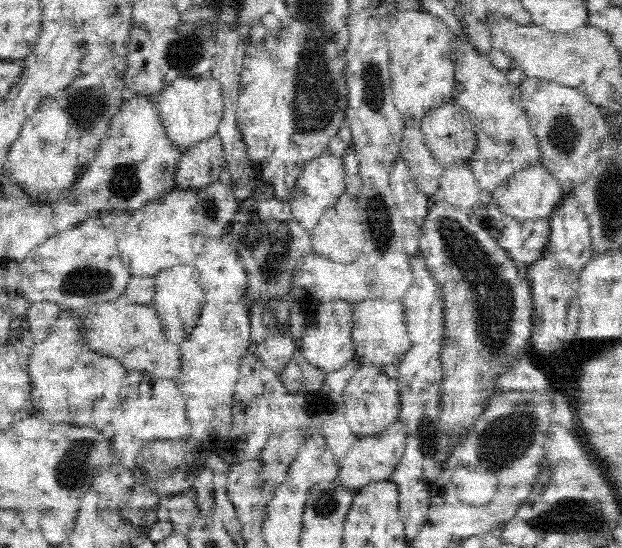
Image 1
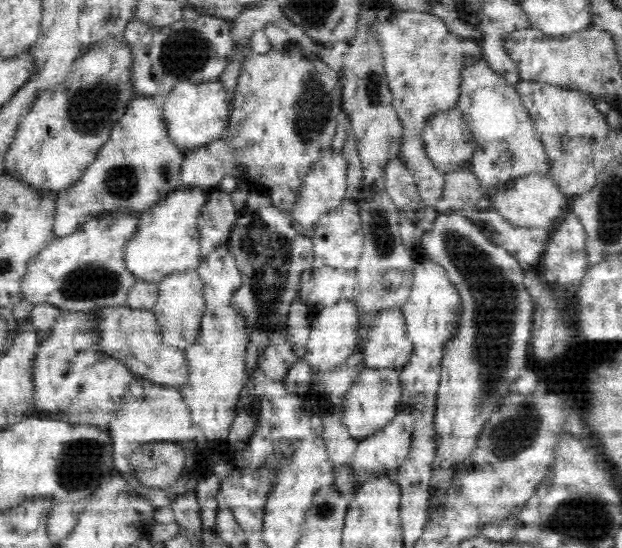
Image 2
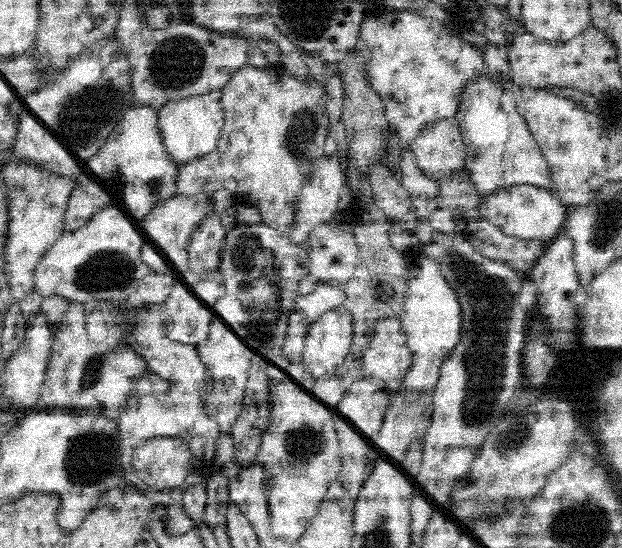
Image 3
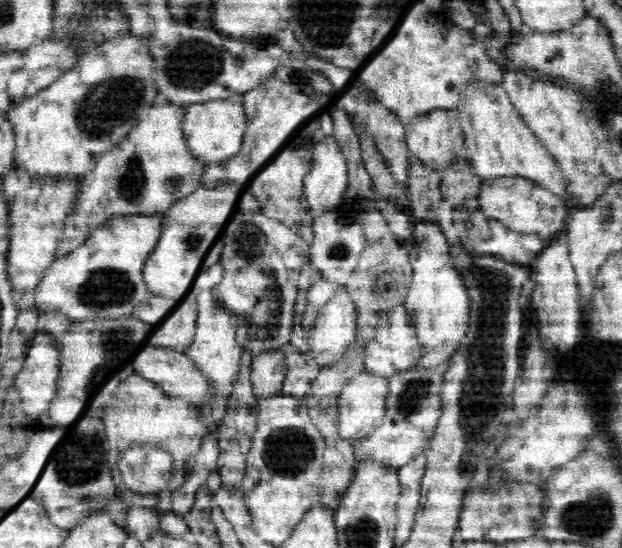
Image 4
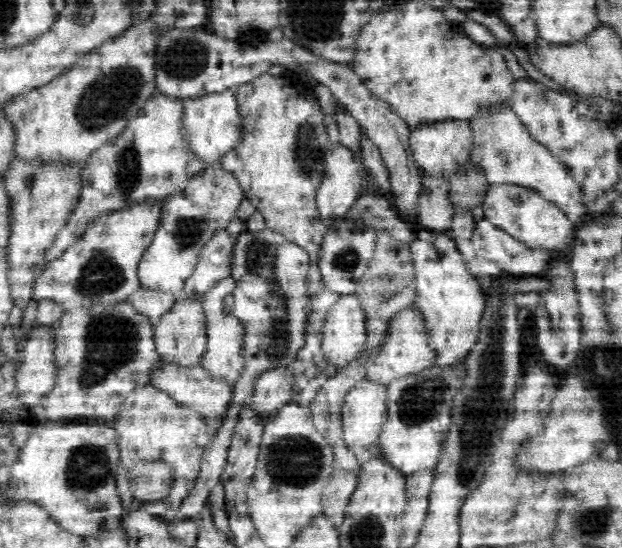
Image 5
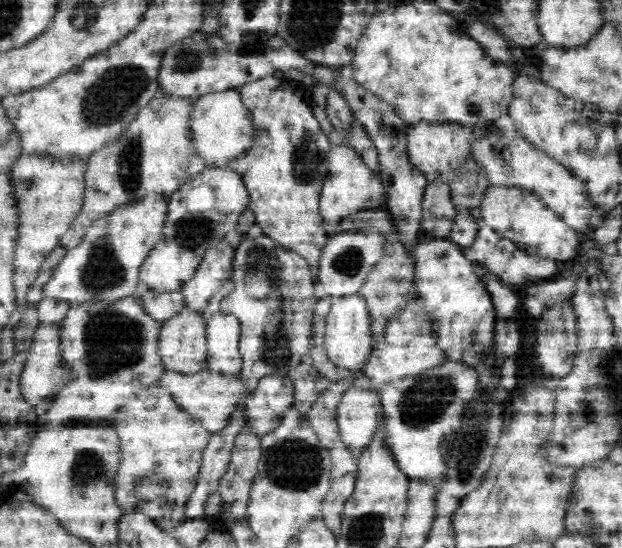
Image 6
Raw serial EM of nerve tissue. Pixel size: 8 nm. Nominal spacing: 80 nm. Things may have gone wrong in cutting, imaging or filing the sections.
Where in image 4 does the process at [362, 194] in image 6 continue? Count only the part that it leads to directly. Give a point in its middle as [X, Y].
[324, 186]

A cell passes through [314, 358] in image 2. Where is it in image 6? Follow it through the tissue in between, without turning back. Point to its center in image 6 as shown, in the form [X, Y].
[348, 342]

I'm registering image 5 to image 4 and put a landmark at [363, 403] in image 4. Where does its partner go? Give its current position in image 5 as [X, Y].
[368, 408]

